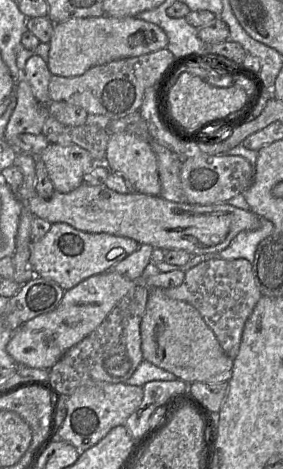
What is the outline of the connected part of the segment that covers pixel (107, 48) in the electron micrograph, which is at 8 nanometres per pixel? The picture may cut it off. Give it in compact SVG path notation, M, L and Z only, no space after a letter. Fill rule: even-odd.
M100 17L71 18L54 25L49 41L49 56L46 61L52 75L74 77L83 75L90 68L111 61L138 57L156 52L168 45L165 31L156 24L138 17Z

